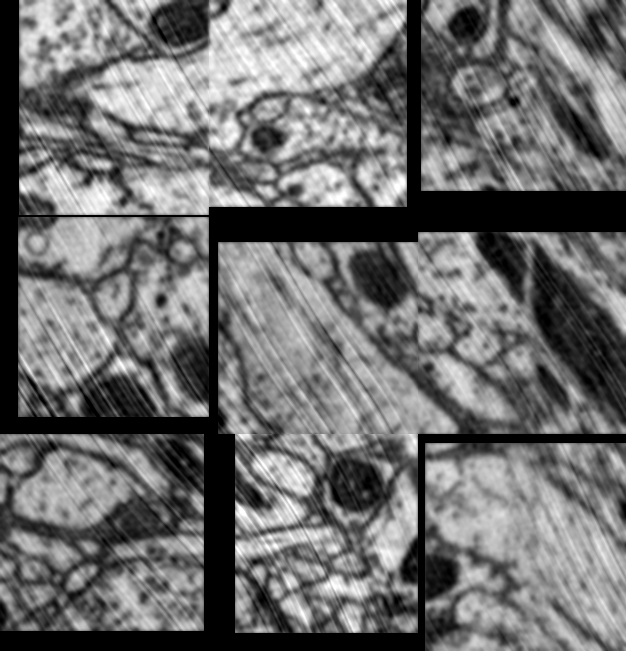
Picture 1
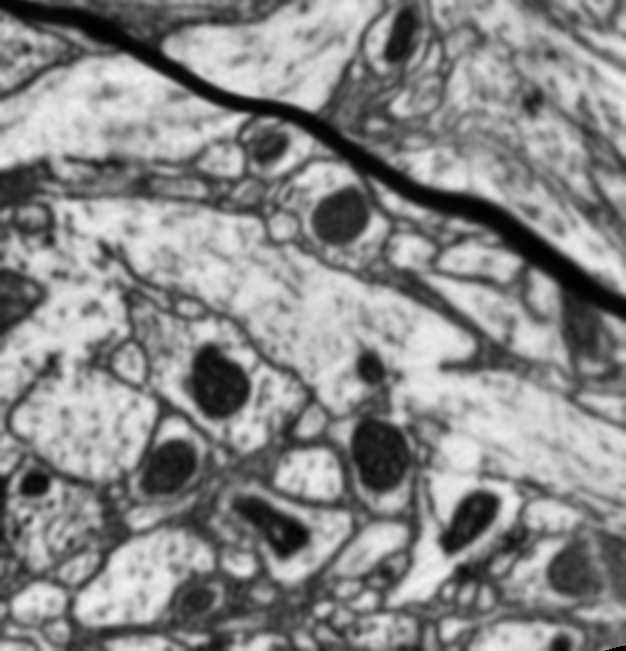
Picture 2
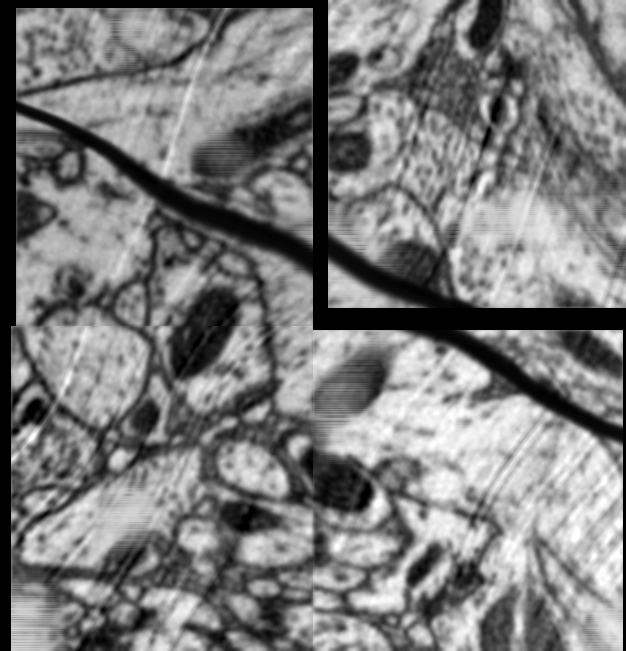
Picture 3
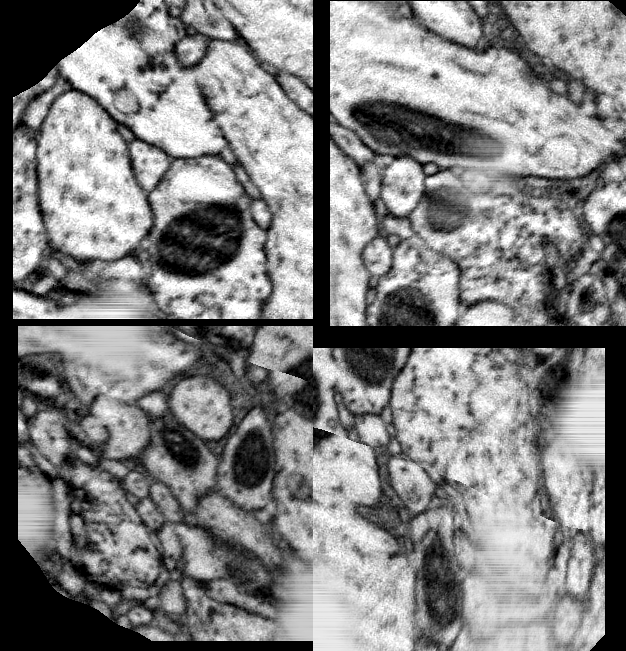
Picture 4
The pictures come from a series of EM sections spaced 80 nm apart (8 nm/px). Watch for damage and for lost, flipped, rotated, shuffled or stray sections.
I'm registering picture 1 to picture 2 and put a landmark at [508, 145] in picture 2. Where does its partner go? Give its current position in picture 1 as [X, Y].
[566, 175]

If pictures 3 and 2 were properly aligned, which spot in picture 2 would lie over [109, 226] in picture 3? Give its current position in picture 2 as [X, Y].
[80, 294]

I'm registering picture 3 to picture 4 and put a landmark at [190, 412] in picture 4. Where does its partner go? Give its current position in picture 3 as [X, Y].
[249, 487]

